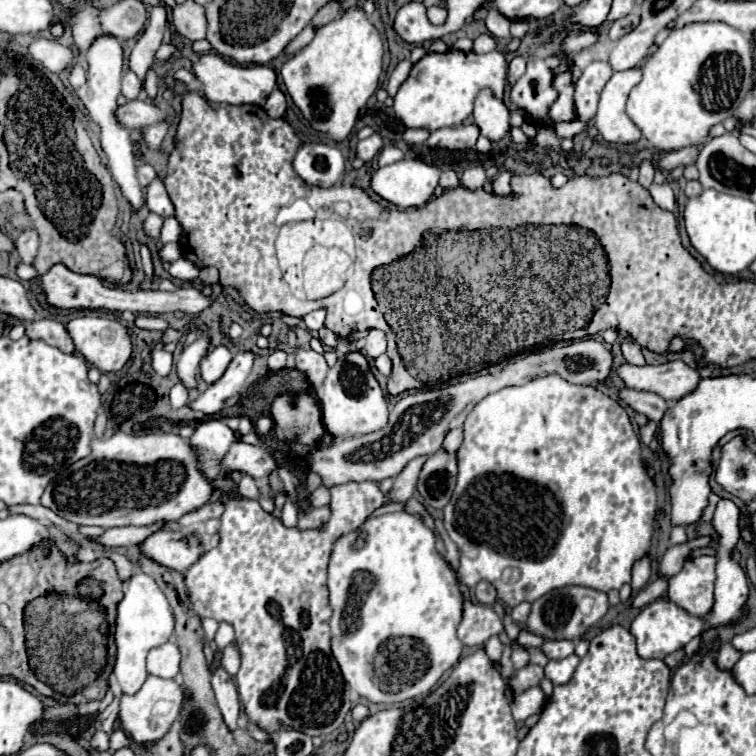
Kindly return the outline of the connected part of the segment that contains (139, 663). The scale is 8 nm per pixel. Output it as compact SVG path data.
M138 572L130 578L130 592L118 604L118 618L116 618L116 666L114 676L122 686L124 694L136 694L140 686L146 682L146 656L152 648L168 642L170 634L174 632L174 616L172 608L158 588L156 580L144 572Z

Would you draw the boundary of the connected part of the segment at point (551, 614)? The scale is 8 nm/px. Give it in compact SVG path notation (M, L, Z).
M564 586L532 602L532 612L528 616L526 630L544 640L576 640L582 638L584 632L606 614L606 610L608 610L608 598L604 592L584 586Z

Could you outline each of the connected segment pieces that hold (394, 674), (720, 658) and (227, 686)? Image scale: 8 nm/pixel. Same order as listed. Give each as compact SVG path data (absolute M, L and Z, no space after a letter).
M392 512L392 514L382 514L376 518L370 518L364 524L364 532L366 532L366 544L364 548L354 548L354 534L346 534L342 536L334 550L332 550L332 558L330 558L330 566L328 566L328 590L330 590L330 606L334 610L332 620L330 620L330 630L332 630L332 654L342 670L344 680L348 682L348 686L352 690L356 690L362 698L370 700L370 702L384 702L384 704L394 704L394 702L404 702L422 694L428 694L432 690L432 686L442 678L442 674L446 670L450 670L462 654L462 642L456 636L456 628L460 624L462 618L462 594L458 588L458 580L456 574L452 572L452 568L446 564L446 560L436 552L436 536L430 528L426 528L422 524L420 518L406 514L406 512Z
M722 646L722 650L716 656L716 664L724 670L730 670L740 660L740 650L732 650L732 646Z
M218 668L212 674L212 688L216 692L216 700L218 700L220 712L224 716L224 722L226 722L228 730L234 732L238 728L238 710L240 710L238 690L236 690L234 680L230 678L230 674L224 668Z

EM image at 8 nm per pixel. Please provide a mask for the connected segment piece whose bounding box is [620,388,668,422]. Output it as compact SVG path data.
M622 388L620 390L620 400L630 406L634 412L644 414L648 420L658 422L664 416L666 410L666 400L660 398L658 394L652 392L638 392L638 390L630 390L630 388Z

